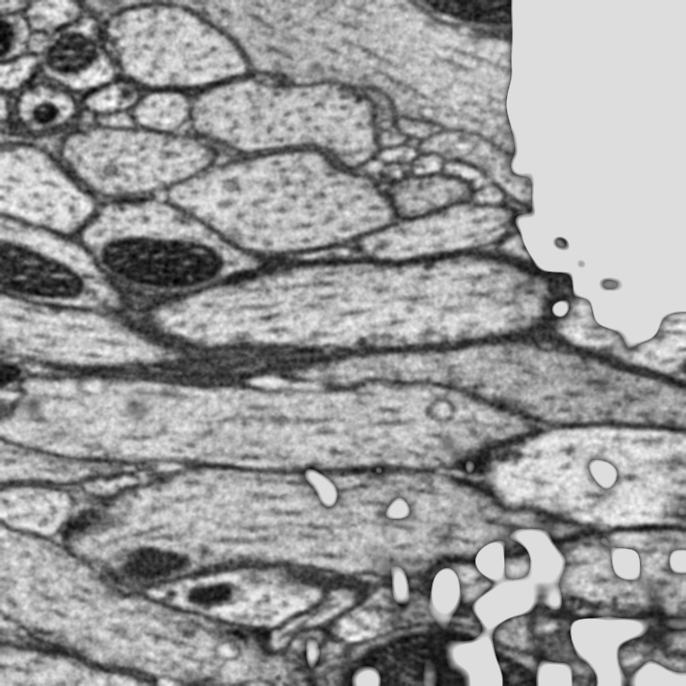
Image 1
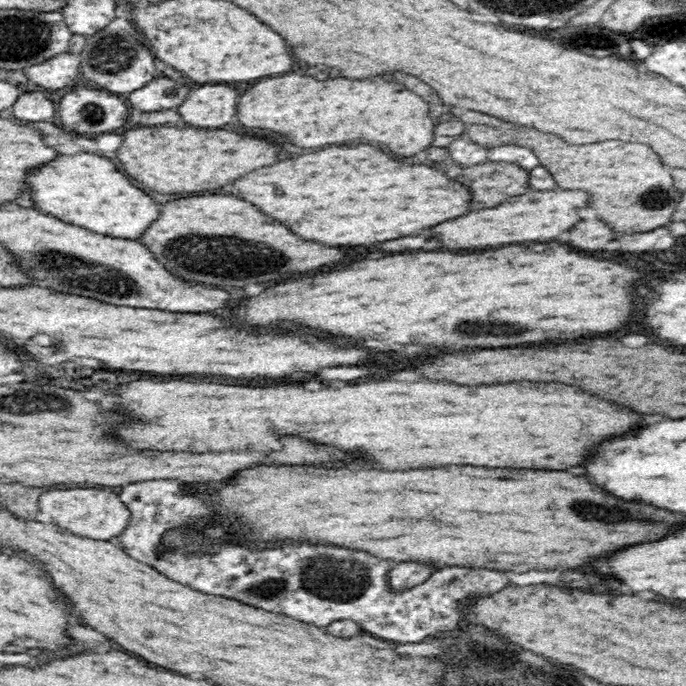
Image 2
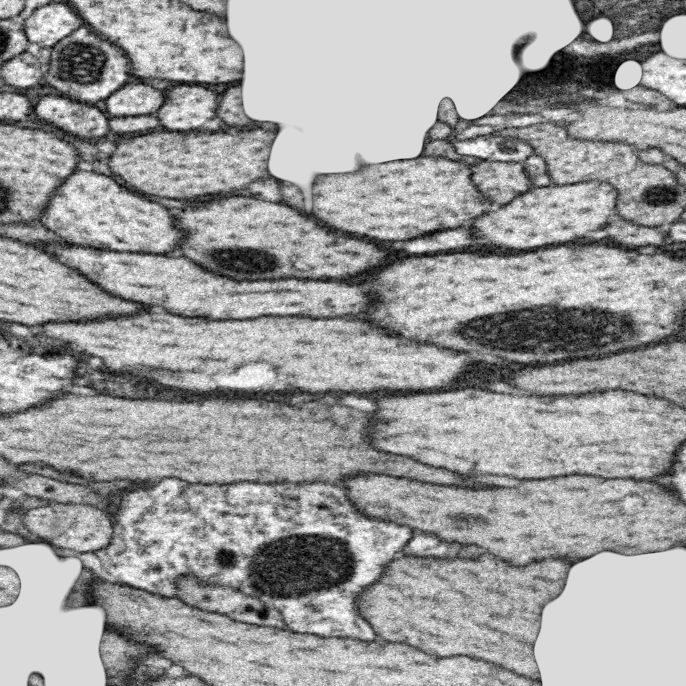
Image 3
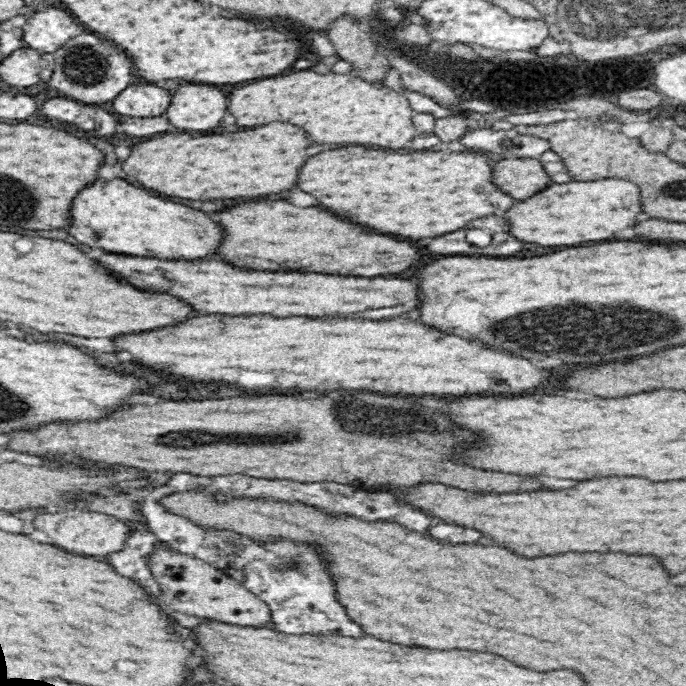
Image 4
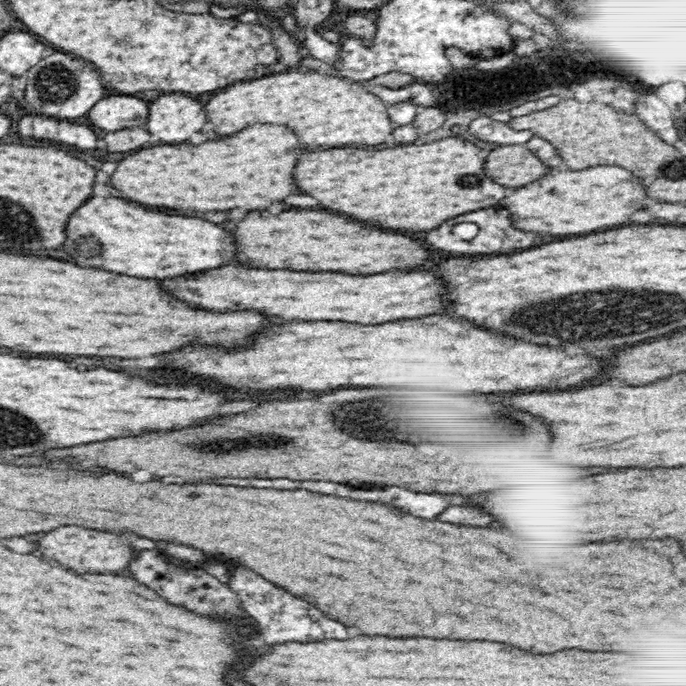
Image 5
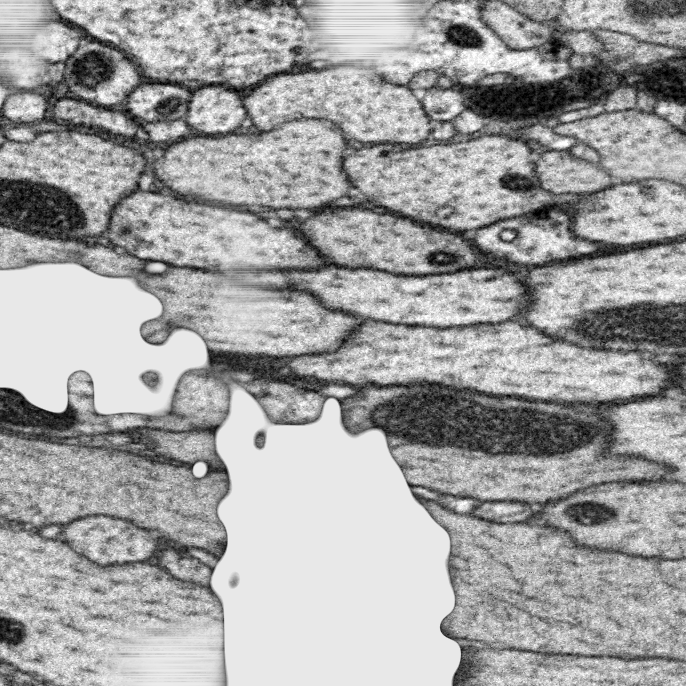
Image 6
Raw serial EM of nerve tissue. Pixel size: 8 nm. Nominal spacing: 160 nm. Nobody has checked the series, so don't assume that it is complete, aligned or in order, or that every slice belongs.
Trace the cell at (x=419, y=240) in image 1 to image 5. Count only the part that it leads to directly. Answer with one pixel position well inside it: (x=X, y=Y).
(x=565, y=202)

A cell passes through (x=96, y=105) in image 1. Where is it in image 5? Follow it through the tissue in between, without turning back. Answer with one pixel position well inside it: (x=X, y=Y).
(x=112, y=113)

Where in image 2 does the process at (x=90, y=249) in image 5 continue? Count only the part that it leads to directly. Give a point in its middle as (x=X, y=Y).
(x=85, y=190)

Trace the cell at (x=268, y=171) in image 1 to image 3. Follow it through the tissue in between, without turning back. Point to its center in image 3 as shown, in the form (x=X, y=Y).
(x=389, y=199)

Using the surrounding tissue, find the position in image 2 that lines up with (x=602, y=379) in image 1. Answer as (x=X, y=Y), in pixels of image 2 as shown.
(x=643, y=372)

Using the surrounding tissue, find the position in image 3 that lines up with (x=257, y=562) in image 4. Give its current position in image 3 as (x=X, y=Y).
(x=257, y=562)

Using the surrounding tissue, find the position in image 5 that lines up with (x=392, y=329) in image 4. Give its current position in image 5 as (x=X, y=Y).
(x=372, y=328)

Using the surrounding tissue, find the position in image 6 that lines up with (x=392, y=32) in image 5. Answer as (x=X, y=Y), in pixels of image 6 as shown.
(x=427, y=34)

